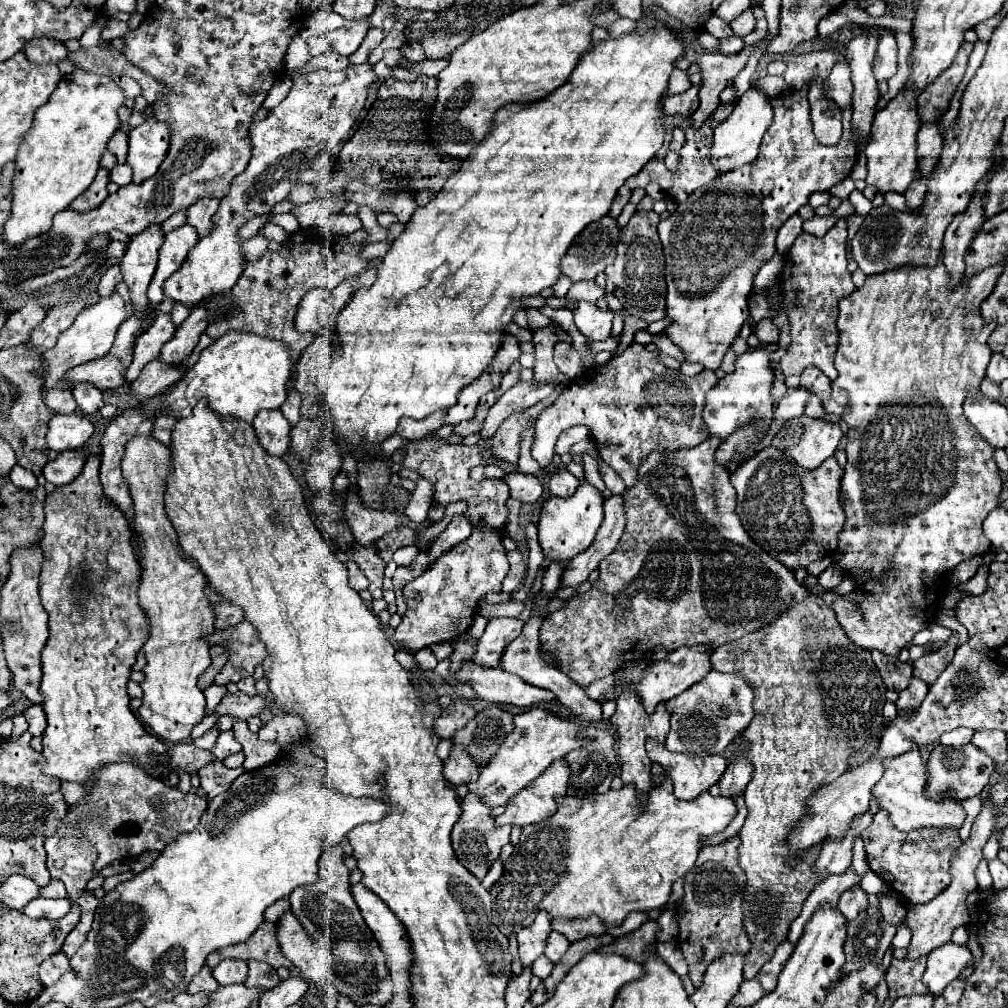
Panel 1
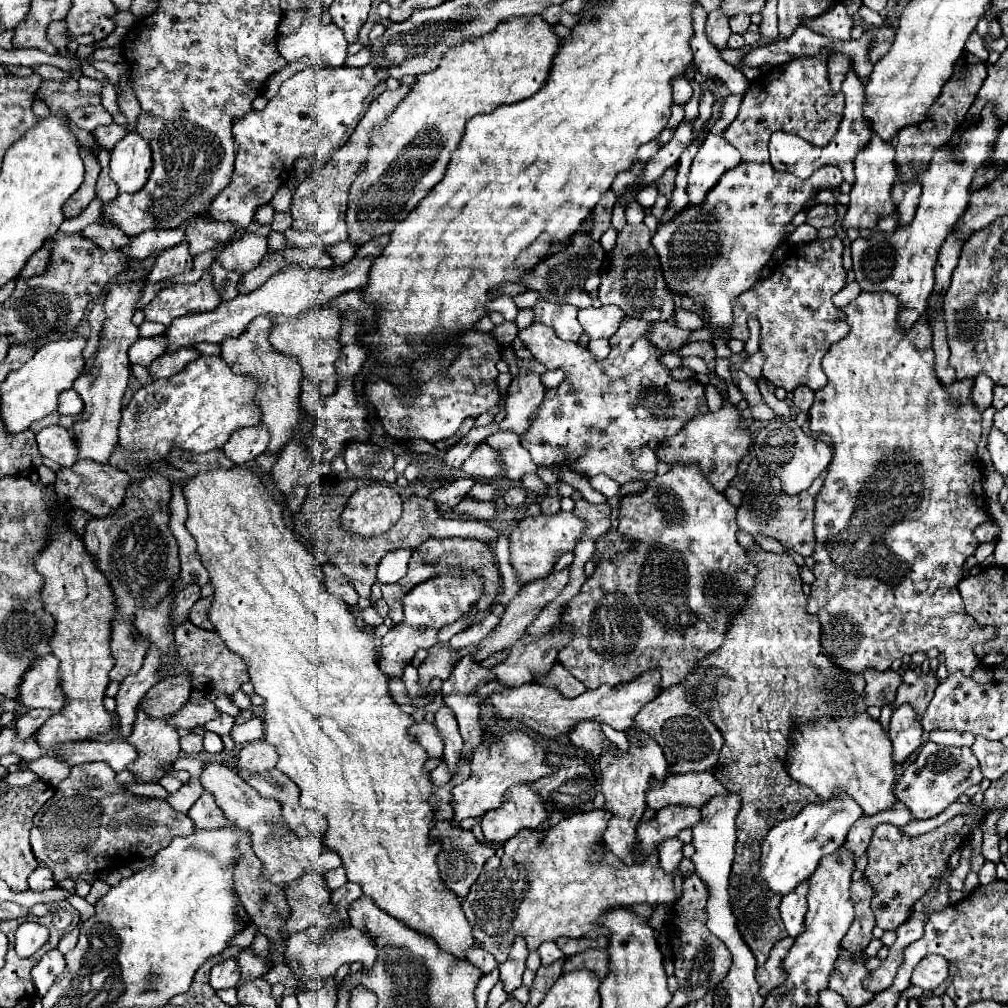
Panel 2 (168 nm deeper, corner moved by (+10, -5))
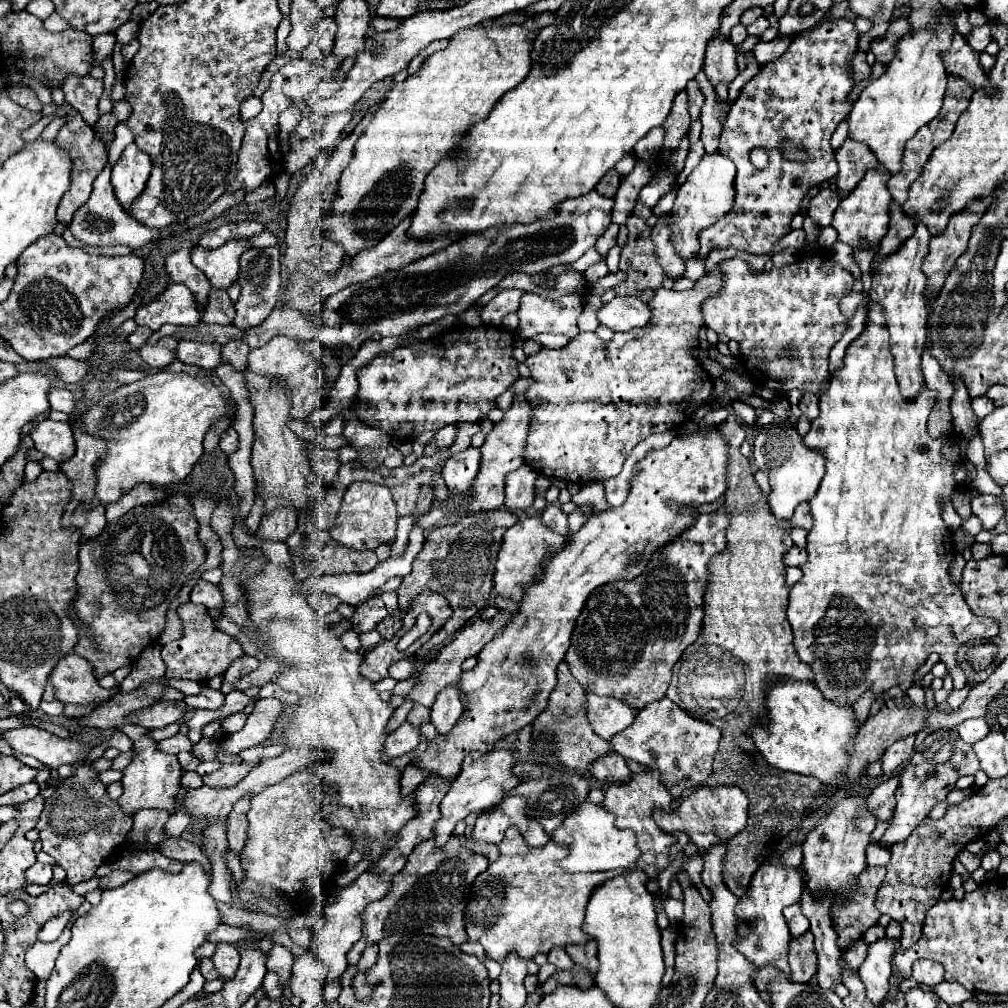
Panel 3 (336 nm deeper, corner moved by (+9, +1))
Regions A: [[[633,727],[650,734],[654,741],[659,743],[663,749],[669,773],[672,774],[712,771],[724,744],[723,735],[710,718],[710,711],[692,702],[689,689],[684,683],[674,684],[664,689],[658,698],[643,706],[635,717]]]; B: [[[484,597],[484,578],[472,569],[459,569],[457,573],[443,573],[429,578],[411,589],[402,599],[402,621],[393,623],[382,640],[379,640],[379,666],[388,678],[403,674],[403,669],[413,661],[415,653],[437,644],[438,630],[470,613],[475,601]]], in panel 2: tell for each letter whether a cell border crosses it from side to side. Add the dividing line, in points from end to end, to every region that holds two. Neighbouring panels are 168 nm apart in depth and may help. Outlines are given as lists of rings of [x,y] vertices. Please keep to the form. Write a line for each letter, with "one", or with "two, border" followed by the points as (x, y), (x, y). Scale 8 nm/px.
A: one
B: one

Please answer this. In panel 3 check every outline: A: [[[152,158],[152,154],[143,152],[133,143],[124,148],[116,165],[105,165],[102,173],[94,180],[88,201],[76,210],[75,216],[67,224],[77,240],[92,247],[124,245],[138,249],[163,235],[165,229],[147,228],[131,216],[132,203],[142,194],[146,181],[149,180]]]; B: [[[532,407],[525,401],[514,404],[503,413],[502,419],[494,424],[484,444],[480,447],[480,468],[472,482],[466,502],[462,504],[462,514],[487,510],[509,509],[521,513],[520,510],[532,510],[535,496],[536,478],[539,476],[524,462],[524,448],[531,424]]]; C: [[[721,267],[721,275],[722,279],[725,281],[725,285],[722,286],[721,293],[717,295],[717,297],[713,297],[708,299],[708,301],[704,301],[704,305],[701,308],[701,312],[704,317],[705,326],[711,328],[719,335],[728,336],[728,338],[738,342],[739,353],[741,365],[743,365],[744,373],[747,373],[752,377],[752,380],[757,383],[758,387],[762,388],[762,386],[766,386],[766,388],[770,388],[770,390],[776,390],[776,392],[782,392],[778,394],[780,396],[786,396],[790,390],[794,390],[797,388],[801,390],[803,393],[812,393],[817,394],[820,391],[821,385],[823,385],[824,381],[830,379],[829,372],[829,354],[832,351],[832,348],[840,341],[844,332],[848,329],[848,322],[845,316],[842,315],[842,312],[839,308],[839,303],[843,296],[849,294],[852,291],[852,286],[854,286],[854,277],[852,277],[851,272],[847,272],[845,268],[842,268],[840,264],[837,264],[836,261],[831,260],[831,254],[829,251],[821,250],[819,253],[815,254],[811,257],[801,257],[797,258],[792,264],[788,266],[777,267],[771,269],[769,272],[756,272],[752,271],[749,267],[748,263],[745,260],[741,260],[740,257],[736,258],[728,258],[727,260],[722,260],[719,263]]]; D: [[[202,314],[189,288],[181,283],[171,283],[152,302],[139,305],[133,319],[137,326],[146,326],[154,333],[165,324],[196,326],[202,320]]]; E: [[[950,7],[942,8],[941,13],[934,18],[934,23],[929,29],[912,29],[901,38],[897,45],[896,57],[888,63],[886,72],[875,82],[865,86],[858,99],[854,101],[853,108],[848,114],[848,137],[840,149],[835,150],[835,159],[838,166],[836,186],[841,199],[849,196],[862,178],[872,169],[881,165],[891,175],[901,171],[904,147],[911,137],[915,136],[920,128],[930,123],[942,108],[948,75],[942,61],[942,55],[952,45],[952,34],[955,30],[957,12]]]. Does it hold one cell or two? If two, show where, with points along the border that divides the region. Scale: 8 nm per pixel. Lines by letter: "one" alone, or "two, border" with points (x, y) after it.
A: two, border (111, 167), (110, 185), (112, 190), (120, 205), (130, 213)
B: two, border (525, 463), (522, 463), (504, 478), (504, 507)
C: one
D: one
E: two, border (848, 137), (863, 143), (875, 156), (879, 164)

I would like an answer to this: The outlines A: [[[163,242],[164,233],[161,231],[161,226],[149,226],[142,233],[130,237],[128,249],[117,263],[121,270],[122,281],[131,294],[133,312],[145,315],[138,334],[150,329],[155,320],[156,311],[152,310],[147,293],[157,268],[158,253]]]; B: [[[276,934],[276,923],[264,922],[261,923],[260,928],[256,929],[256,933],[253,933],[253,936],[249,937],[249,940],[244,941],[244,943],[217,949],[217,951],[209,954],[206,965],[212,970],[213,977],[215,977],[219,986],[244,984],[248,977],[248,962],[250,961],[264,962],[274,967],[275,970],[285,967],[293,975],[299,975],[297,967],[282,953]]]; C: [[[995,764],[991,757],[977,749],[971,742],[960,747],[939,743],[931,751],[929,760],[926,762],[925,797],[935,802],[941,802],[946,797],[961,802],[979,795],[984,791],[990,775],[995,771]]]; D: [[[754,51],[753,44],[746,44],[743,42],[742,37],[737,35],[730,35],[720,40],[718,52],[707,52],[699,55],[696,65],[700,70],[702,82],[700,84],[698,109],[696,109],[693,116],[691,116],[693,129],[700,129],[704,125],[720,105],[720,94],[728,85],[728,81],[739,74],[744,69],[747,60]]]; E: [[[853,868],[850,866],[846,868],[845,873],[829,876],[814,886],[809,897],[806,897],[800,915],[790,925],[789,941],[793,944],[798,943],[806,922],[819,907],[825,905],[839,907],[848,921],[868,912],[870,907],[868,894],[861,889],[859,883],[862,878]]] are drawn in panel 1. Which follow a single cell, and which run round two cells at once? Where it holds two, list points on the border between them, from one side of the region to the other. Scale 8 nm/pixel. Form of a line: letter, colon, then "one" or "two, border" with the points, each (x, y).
A: one
B: two, border (248, 961), (241, 958), (224, 958), (212, 970)
C: one
D: two, border (746, 44), (735, 54), (722, 54), (718, 52)
E: two, border (858, 884), (847, 888), (840, 895), (837, 902), (839, 906)

